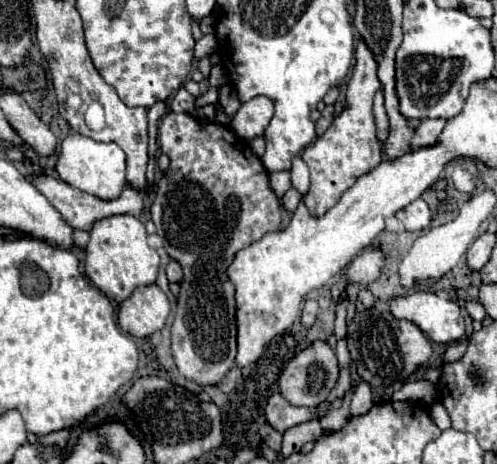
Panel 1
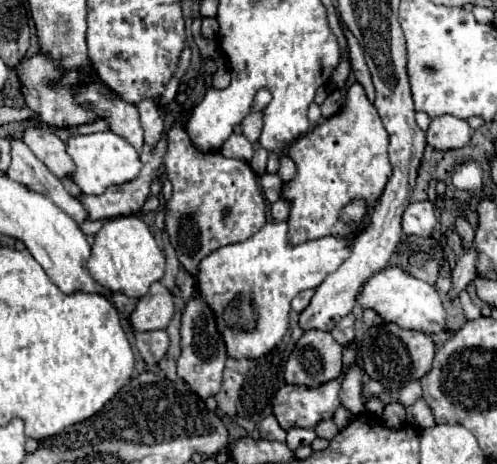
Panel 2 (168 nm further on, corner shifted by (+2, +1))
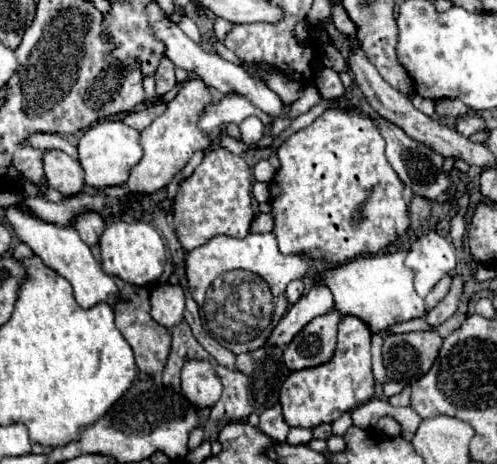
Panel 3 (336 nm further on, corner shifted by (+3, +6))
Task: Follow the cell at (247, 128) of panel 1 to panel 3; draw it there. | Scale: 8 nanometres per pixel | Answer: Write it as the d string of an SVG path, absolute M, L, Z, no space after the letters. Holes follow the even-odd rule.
M249 116L245 118L241 124L239 124L239 130L241 130L241 138L247 142L247 144L255 144L263 138L265 134L265 126L261 124L259 118L255 116Z

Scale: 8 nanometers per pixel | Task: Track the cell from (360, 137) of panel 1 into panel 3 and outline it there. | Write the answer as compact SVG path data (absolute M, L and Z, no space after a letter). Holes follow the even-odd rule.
M329 108L313 124L289 136L279 148L281 168L269 182L271 208L275 214L275 236L283 254L307 252L315 260L345 262L361 252L377 252L397 240L407 228L407 204L401 196L403 184L385 156L385 140L373 118L365 112Z

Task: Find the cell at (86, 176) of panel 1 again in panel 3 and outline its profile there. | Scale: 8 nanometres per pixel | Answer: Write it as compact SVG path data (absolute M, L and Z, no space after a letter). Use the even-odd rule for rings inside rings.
M105 120L85 130L79 140L79 164L85 172L85 184L93 188L105 186L121 186L133 164L137 164L143 156L143 148L139 144L139 132L131 126L125 126L119 120Z

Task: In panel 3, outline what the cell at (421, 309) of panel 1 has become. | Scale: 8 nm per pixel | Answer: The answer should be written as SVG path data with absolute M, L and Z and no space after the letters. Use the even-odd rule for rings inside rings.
M397 250L393 254L357 258L345 266L323 272L317 284L325 284L331 288L335 298L335 310L339 310L341 314L357 316L365 320L365 324L373 332L381 332L391 324L425 316L425 298L417 296L413 288L413 272L405 268L405 256L407 252Z

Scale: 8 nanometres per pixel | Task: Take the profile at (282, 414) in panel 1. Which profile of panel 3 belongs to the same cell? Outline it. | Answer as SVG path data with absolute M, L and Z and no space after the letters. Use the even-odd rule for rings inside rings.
M345 316L339 324L337 350L331 362L291 372L281 386L279 404L289 426L315 428L323 422L337 420L343 412L357 408L373 398L373 372L371 372L371 332L369 326L357 316Z

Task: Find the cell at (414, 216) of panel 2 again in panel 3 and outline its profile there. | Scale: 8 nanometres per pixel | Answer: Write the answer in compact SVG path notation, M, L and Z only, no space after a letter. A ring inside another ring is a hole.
M425 230L411 244L405 266L415 270L415 290L425 298L447 272L455 270L455 248L435 230Z

